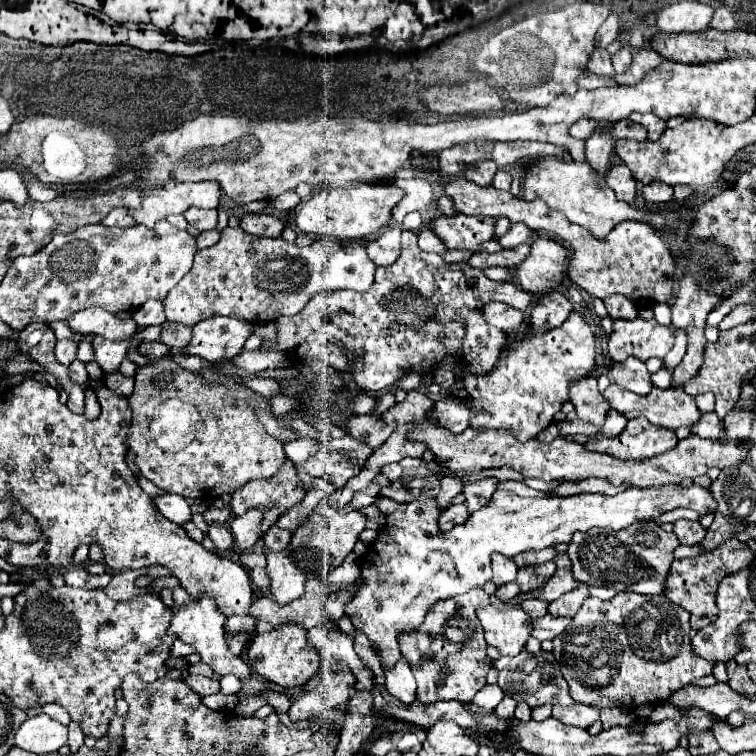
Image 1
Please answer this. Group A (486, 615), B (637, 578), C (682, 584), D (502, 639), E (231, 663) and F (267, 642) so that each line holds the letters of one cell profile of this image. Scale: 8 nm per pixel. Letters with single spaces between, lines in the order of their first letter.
A D
B
C
E
F

